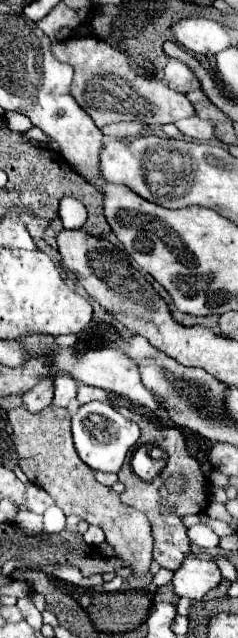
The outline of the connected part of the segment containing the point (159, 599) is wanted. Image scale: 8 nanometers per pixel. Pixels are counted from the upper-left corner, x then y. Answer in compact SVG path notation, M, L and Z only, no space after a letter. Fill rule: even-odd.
M172 583L156 589L156 593L154 593L154 605L158 605L158 603L172 603L172 605L178 603L178 597L172 591Z

